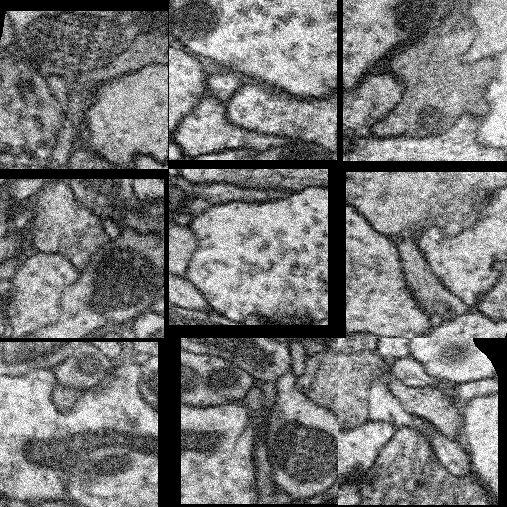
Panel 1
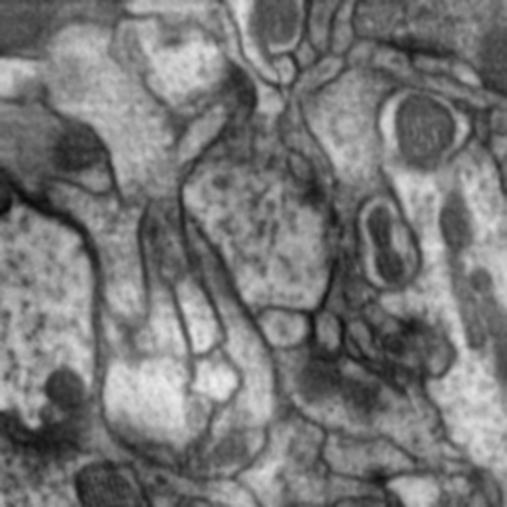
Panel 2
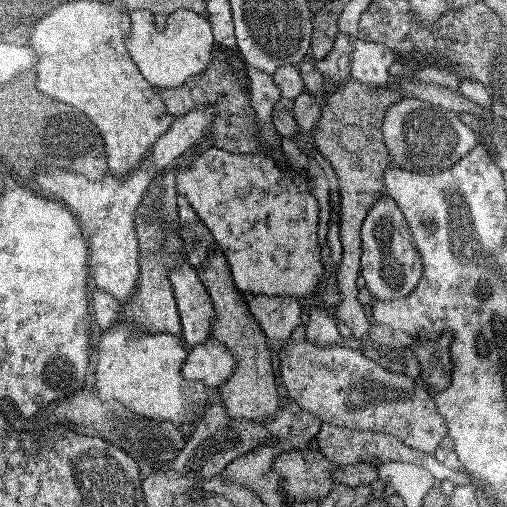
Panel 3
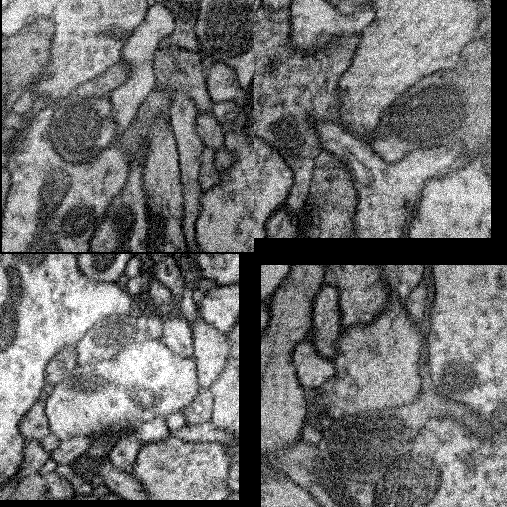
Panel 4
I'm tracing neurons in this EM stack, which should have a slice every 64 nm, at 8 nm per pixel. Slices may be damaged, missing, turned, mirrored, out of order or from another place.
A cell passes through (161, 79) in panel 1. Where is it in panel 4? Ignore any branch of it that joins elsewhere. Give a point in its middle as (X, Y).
(377, 366)

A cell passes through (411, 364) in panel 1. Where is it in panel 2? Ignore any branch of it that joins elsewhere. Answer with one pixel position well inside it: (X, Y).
(306, 58)

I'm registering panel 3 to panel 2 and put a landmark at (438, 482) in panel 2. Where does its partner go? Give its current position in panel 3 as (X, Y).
(433, 470)

